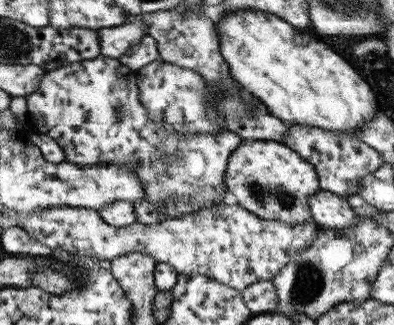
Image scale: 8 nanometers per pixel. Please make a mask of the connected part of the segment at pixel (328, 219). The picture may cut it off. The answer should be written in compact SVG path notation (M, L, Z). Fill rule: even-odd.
M322 189L310 198L310 211L313 214L311 221L314 222L317 227L327 228L328 230L346 230L354 226L354 222L356 221L354 210L345 198Z

